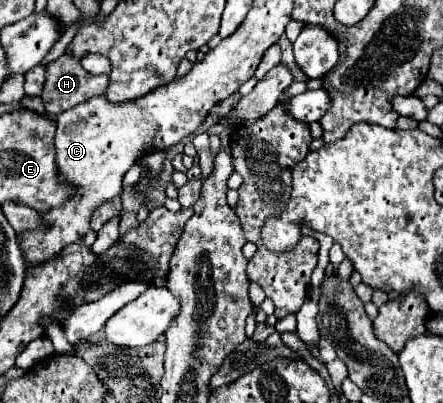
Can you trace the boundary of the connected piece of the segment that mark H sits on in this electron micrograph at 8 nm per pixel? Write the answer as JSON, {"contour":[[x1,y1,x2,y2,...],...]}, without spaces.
{"contour":[[66,51,62,57,48,63,46,83,42,91,44,109,56,117,78,103,84,103,96,95,104,95,106,87,108,75,86,73,80,65,80,59,74,59,72,53]]}

